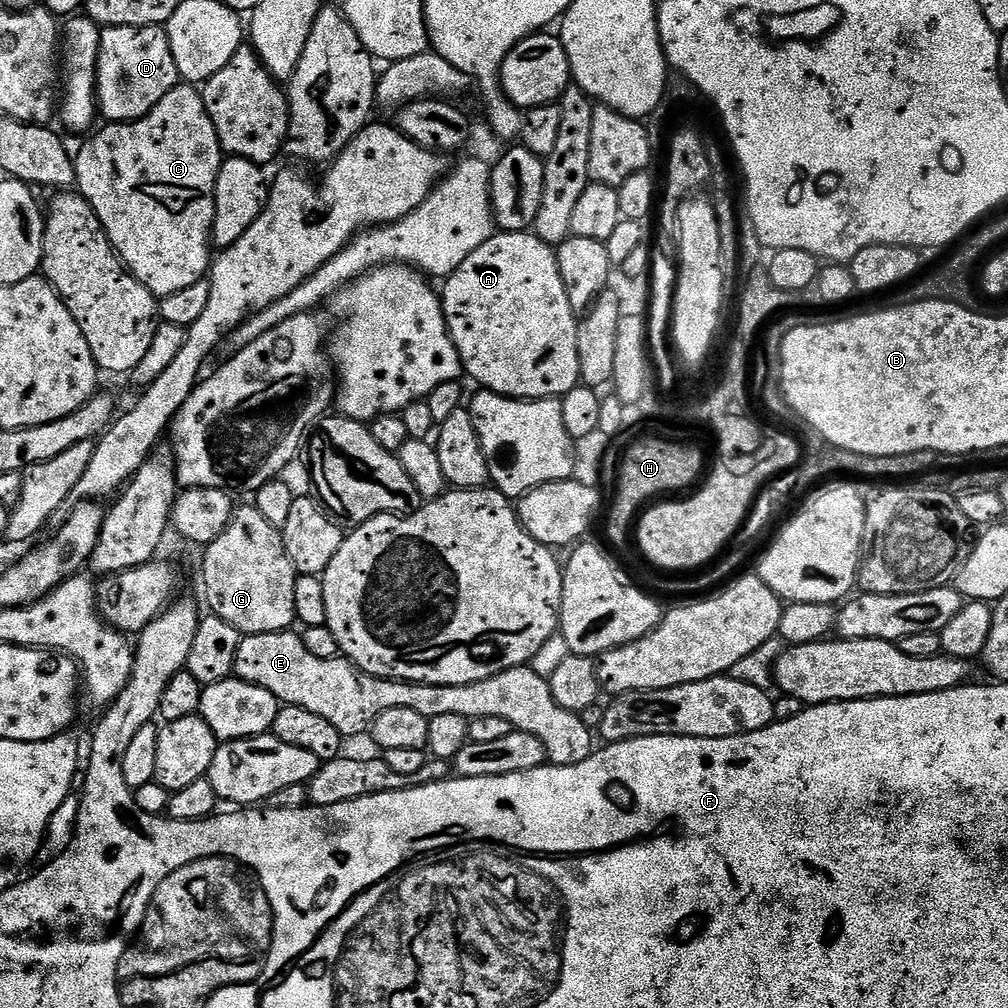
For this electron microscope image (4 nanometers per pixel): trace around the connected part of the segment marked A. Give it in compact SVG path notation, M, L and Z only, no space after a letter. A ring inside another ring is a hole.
M531 231L527 232L500 232L494 234L478 250L458 266L452 275L443 281L442 303L444 317L448 323L448 332L452 335L454 346L464 363L464 371L480 383L481 389L496 392L500 396L512 396L515 400L546 400L549 398L563 398L570 390L574 390L581 383L580 363L578 362L578 323L577 313L572 311L570 298L566 298L566 286L562 282L562 274L558 270L558 262L553 245L542 242Z

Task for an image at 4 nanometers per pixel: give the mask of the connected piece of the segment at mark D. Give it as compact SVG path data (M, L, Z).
M105 27L100 34L100 53L96 63L96 103L103 119L117 124L140 120L170 90L181 83L174 54L170 54L168 33L163 27L113 28Z

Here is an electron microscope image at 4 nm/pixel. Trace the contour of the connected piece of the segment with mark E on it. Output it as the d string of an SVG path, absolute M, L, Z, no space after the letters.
M295 631L271 632L270 634L254 634L244 636L238 646L235 675L254 686L262 686L262 690L270 690L281 705L302 706L302 710L310 710L310 714L319 714L326 718L330 726L339 730L341 736L362 734L371 729L372 723L386 710L405 708L418 710L418 714L426 717L438 714L462 714L462 718L506 718L512 729L526 734L534 734L546 746L549 761L555 766L578 766L578 762L586 762L594 751L593 729L582 722L582 718L570 710L562 710L558 702L554 702L554 694L550 694L547 679L535 672L535 667L525 666L514 670L502 670L502 674L494 674L494 678L485 678L482 682L470 682L466 686L438 686L437 684L410 684L407 680L387 680L381 676L372 676L369 672L361 672L351 660L337 658L327 660L318 658L306 650L303 635Z

